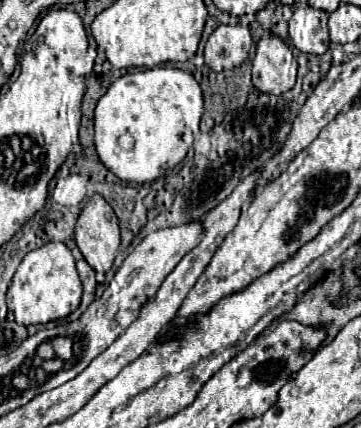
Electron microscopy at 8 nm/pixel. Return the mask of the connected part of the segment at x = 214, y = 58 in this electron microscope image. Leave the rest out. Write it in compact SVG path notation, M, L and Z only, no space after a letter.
M219 26L205 44L205 64L215 70L229 70L241 66L249 56L251 48L251 32L247 26Z

